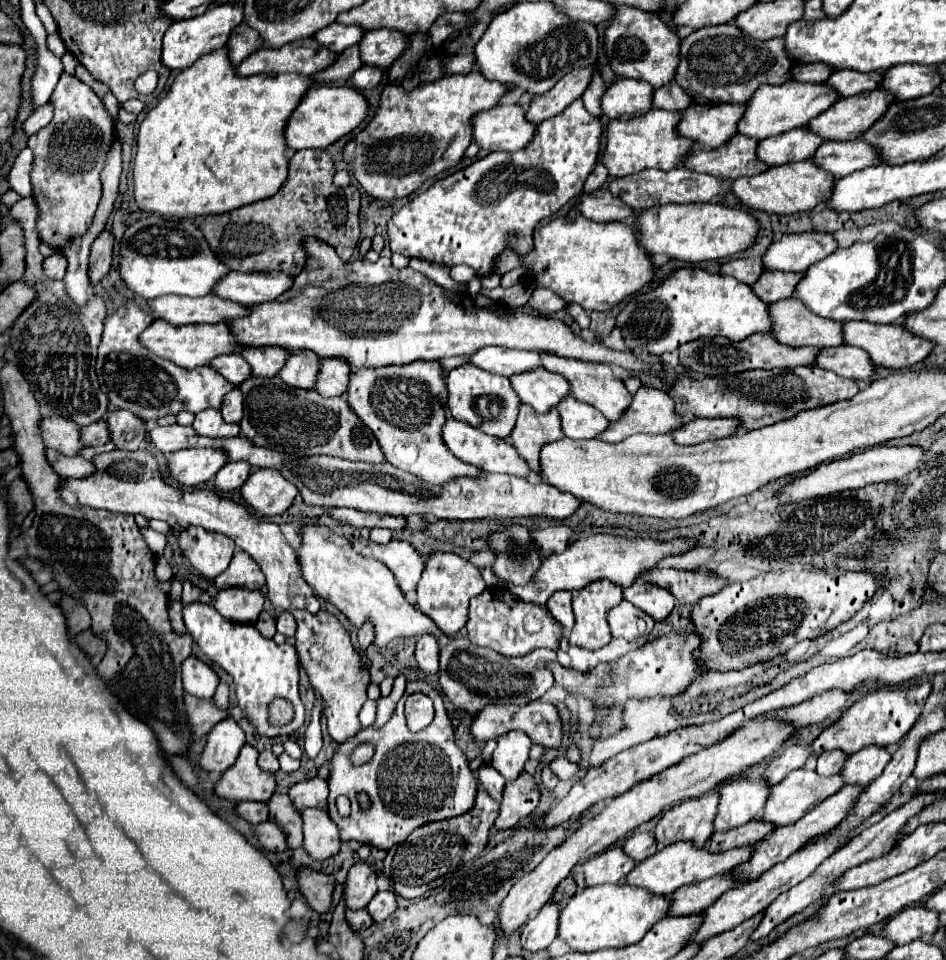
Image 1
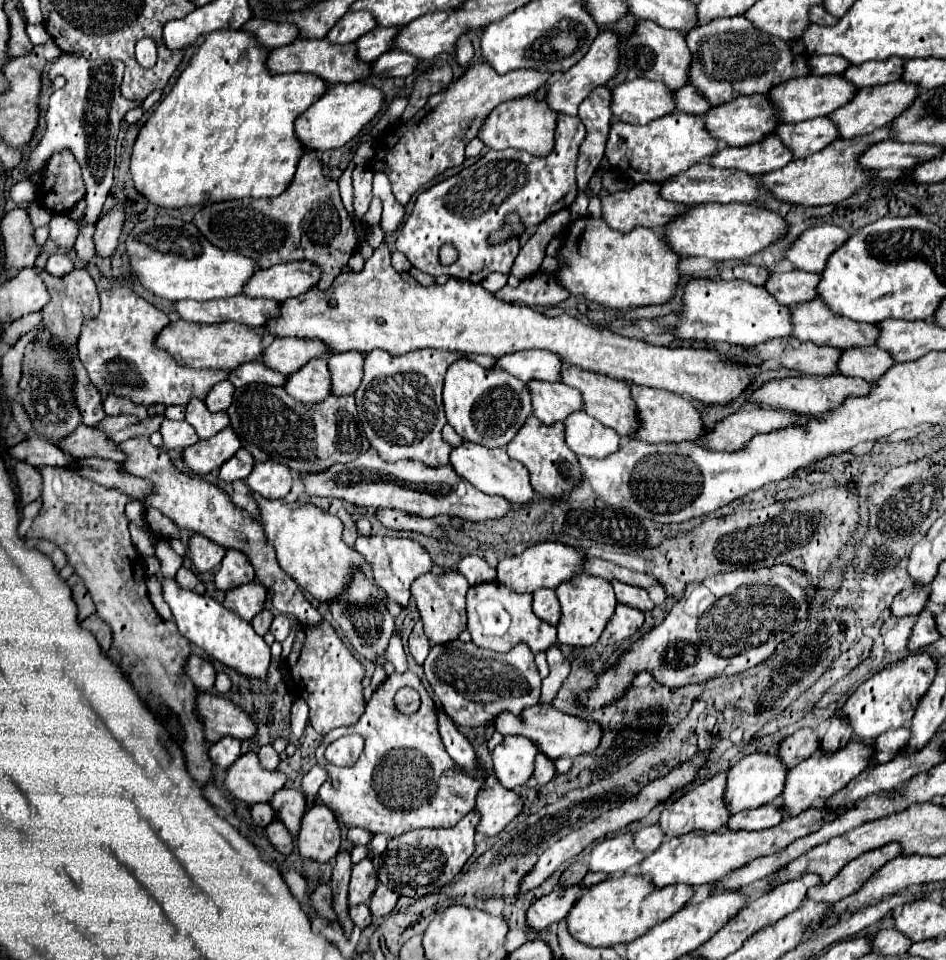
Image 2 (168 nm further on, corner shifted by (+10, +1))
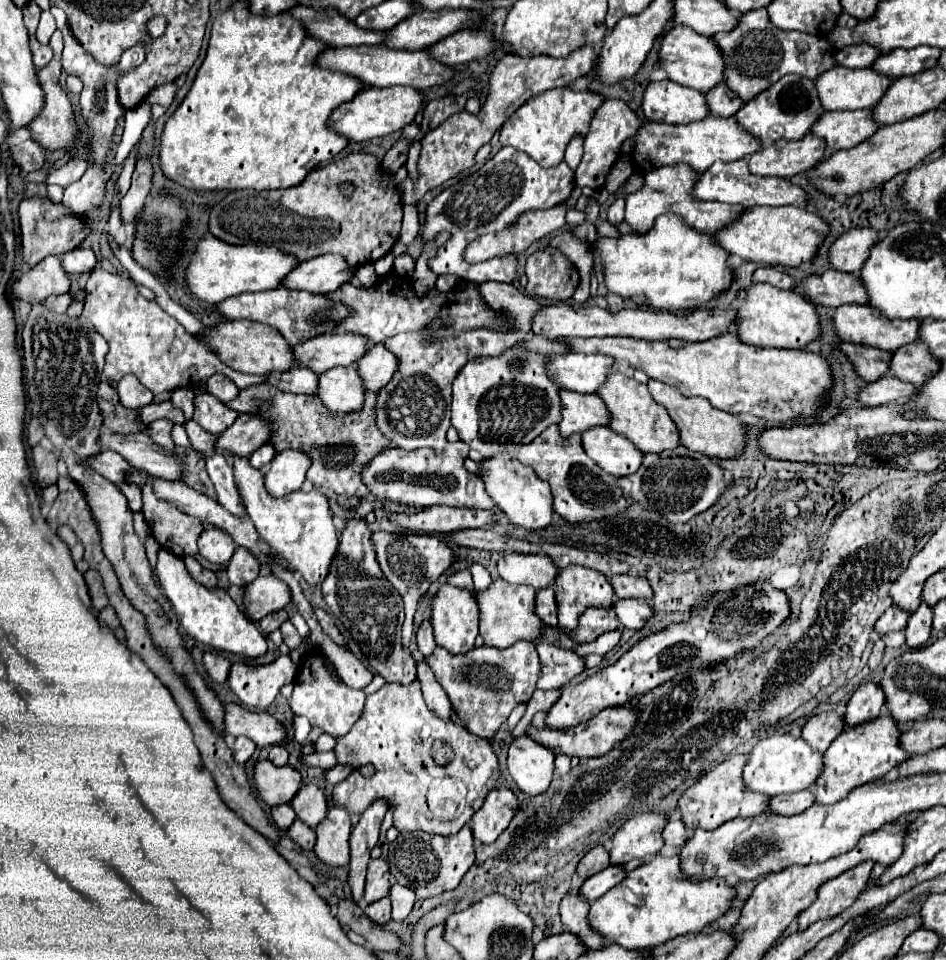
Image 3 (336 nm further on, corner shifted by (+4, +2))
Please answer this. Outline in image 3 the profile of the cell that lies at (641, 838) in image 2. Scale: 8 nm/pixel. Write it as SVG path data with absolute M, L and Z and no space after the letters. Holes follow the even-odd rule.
M674 812L670 818L668 818L668 824L664 826L664 832L662 832L662 838L666 844L670 846L680 846L690 838L690 834L686 832L686 826L684 822L680 820L680 814Z

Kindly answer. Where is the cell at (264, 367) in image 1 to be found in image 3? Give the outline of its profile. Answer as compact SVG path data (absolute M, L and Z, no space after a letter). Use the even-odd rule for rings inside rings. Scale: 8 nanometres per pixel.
M340 330L336 334L320 334L314 340L296 344L292 346L292 352L298 366L312 368L312 372L322 374L336 366L354 364L366 354L368 344L368 338Z

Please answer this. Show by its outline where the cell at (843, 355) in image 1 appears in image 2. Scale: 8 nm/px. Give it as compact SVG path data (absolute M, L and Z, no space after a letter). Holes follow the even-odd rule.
M876 345L846 349L842 353L842 361L838 361L838 369L842 375L862 377L866 381L878 381L882 373L886 373L892 365L892 355Z

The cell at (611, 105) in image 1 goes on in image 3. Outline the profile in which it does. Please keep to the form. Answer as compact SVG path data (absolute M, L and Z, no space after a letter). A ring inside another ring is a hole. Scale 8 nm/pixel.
M672 80L650 82L642 96L642 112L650 122L688 124L708 116L704 96Z

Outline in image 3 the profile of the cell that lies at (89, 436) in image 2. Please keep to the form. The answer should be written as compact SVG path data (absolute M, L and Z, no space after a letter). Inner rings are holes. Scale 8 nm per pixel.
M104 432L98 438L98 446L102 450L114 450L128 464L132 464L138 470L144 470L152 476L164 478L164 480L180 480L182 478L182 464L176 454L170 454L162 450L160 446L152 444L146 432L136 434L110 434Z

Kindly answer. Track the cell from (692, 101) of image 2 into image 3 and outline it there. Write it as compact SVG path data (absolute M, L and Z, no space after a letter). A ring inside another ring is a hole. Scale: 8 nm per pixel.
M718 84L712 90L704 94L706 104L710 114L720 114L720 116L734 116L744 102L738 96L732 96L732 92L726 88L726 84Z

